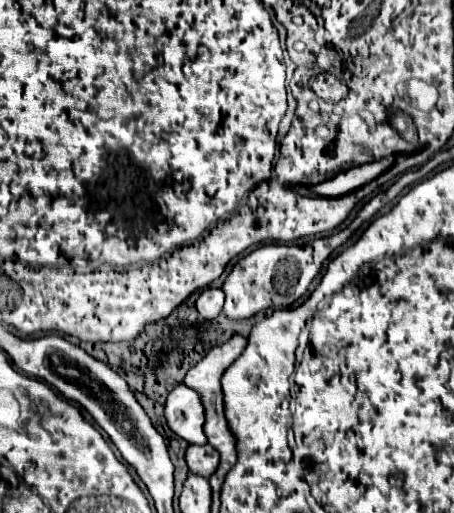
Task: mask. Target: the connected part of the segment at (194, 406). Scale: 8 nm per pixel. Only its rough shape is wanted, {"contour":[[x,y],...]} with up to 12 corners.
{"contour":[[186,384],[168,394],[164,414],[174,434],[206,444],[202,396]]}

